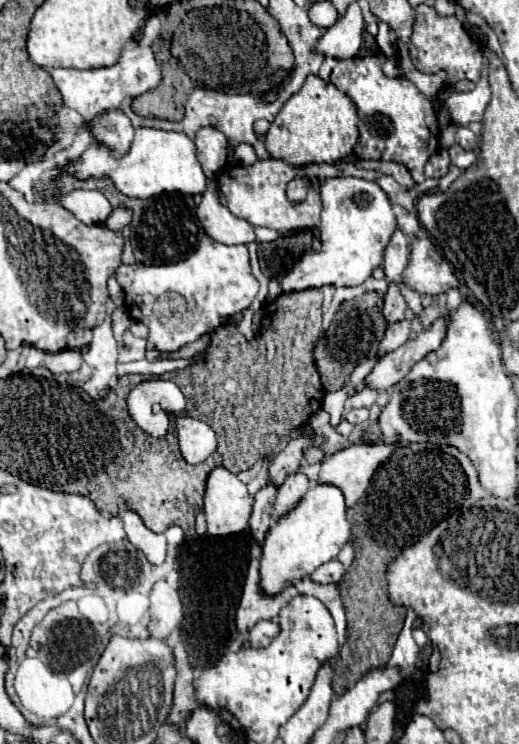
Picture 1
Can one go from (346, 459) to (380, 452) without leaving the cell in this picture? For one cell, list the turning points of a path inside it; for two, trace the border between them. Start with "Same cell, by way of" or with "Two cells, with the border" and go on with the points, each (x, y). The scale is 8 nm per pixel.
Same cell, by way of (364, 458)

